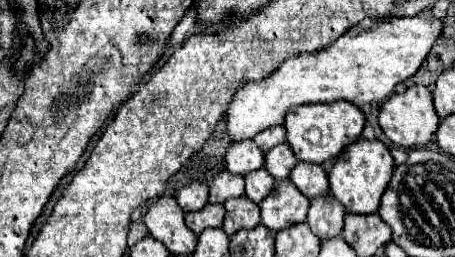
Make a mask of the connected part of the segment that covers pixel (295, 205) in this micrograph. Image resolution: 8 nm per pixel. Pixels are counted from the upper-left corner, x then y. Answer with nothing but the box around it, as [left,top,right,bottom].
[260,180,308,232]

